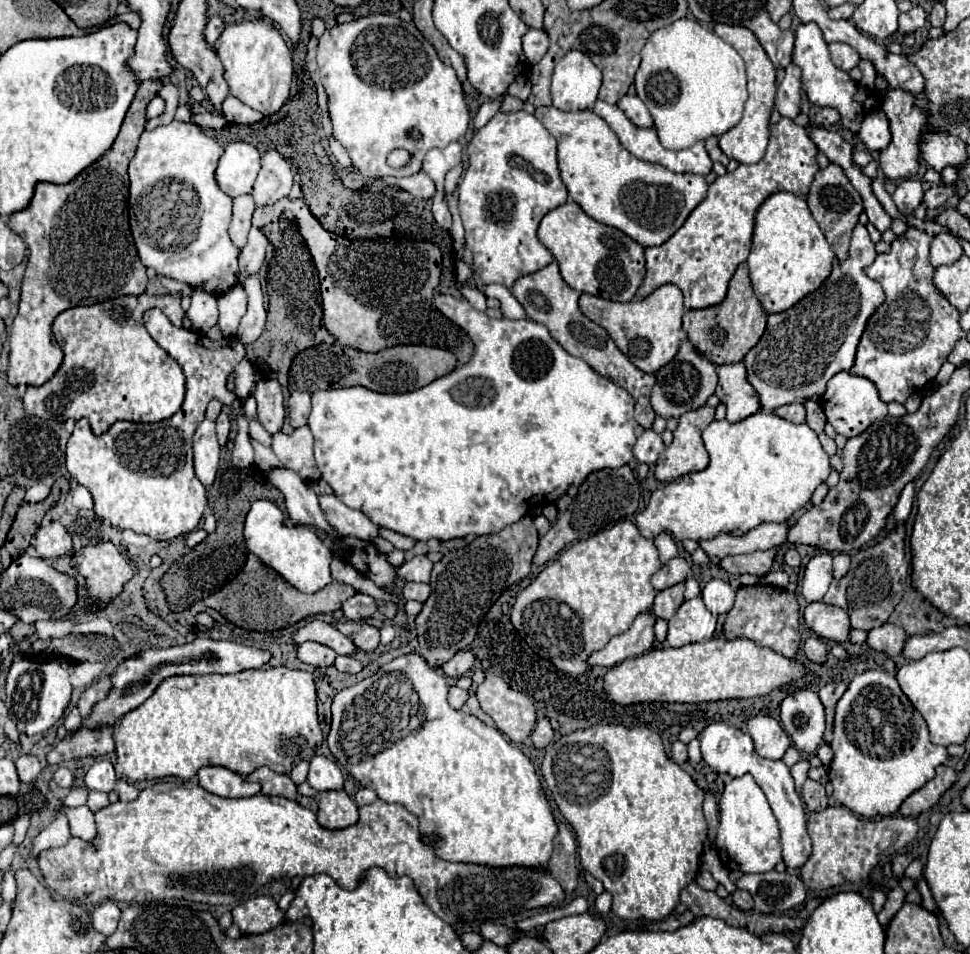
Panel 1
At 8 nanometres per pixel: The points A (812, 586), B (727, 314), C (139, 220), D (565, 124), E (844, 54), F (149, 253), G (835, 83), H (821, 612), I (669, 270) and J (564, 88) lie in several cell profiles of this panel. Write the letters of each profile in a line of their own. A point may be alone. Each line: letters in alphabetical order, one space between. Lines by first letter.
A
B
C F
D
E
G
H
I
J

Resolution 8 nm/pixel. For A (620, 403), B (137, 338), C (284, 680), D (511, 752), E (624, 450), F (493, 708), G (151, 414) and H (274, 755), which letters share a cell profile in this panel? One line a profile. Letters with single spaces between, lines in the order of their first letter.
A E
B G
C H
D
F

